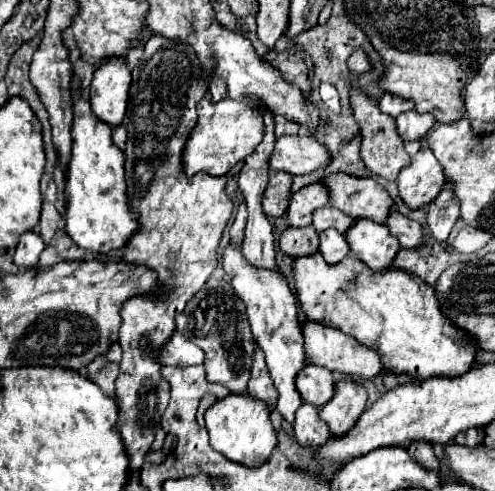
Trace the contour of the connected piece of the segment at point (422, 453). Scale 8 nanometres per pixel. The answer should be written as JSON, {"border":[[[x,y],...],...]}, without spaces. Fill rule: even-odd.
{"border":[[[412,441],[408,447],[412,459],[418,459],[418,463],[422,463],[422,467],[438,467],[440,459],[434,455],[432,443],[426,441]]]}

